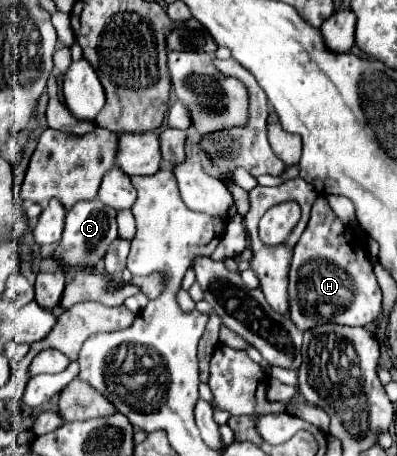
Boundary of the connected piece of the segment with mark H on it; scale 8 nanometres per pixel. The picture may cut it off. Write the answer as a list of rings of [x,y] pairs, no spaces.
[[[319,195],[313,203],[307,229],[293,249],[289,269],[289,319],[301,331],[321,323],[367,327],[365,323],[375,321],[381,311],[381,289],[363,247],[361,237],[333,215],[325,197]]]

